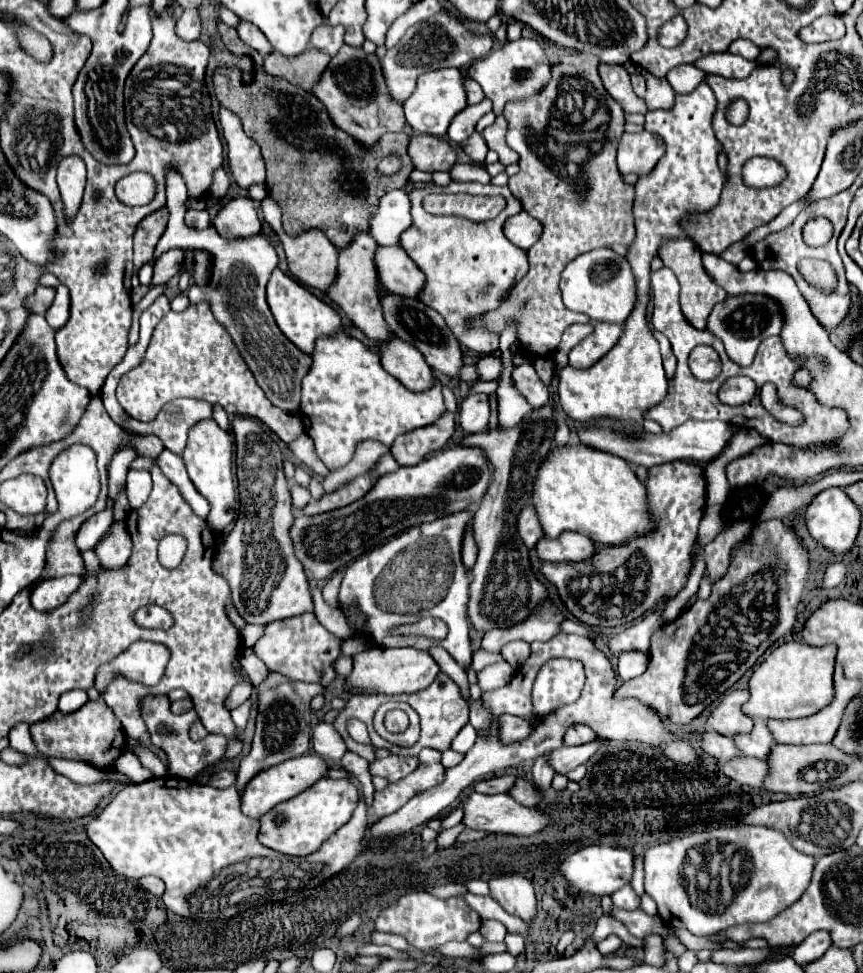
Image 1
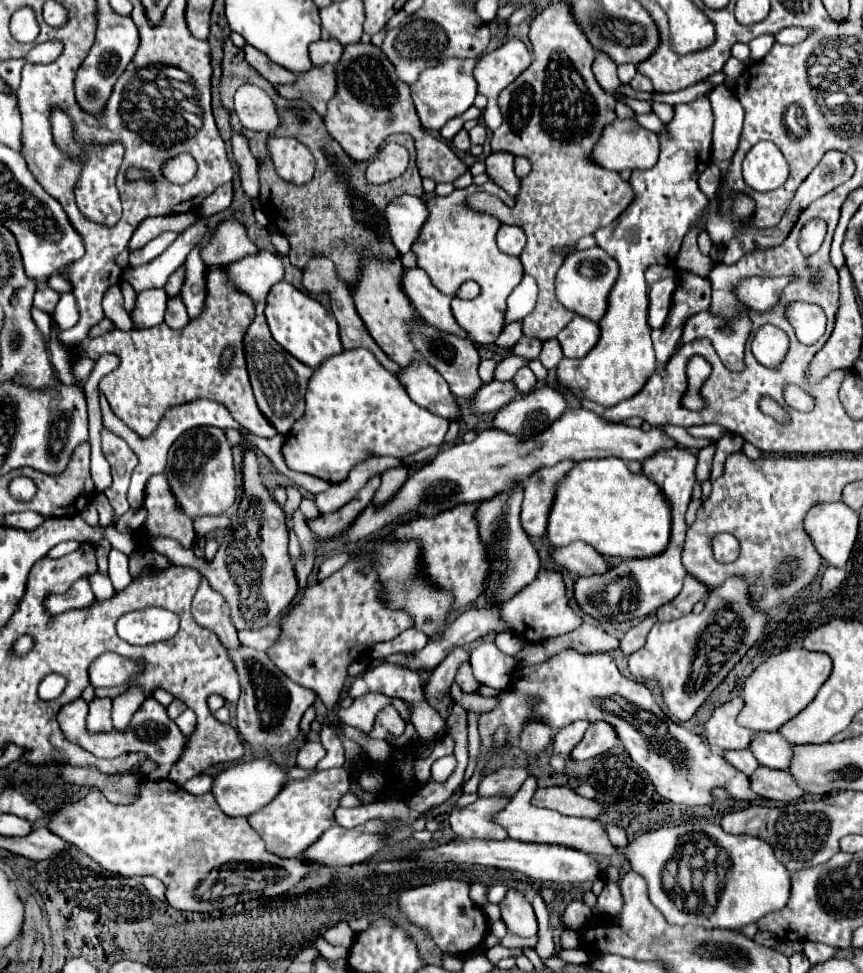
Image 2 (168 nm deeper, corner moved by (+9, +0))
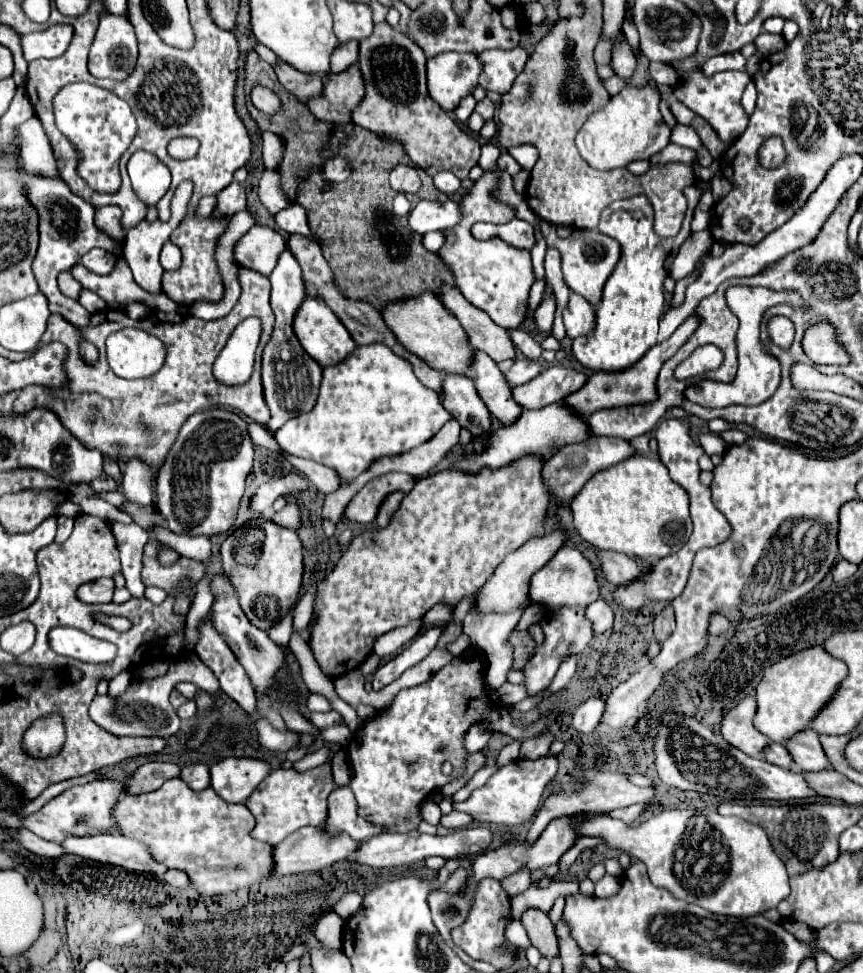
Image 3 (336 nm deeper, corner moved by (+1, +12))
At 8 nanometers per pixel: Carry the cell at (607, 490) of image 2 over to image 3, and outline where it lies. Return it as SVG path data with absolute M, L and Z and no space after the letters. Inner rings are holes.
M643 454L595 472L571 500L571 512L573 528L585 542L637 558L663 558L679 552L691 536L687 492L671 480L661 460Z

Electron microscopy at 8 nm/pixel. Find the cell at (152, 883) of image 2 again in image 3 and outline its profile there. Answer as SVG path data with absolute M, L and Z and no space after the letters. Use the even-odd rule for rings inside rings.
M167 870L163 874L163 880L169 884L169 886L175 886L175 888L187 888L189 886L189 878L185 876L185 872L181 870Z

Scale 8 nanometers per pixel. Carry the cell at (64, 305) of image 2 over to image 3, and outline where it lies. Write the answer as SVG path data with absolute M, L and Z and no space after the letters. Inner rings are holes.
M85 288L81 290L81 294L79 294L77 302L79 302L83 308L87 308L87 312L89 312L89 314L95 314L95 312L99 312L99 310L107 308L107 302L105 302L103 298L99 298L95 292L85 290Z

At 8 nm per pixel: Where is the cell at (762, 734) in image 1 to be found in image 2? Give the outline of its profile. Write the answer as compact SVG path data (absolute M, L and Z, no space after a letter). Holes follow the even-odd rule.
M761 732L761 734L755 734L749 750L755 754L755 758L763 766L769 766L775 770L789 770L789 764L793 758L793 748L795 748L795 744L787 742L781 734Z

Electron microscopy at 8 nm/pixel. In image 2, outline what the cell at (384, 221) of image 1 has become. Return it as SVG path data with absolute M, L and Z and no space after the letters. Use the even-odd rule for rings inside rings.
M399 196L387 208L391 238L401 254L407 254L417 240L421 226L429 218L427 204L415 196Z

